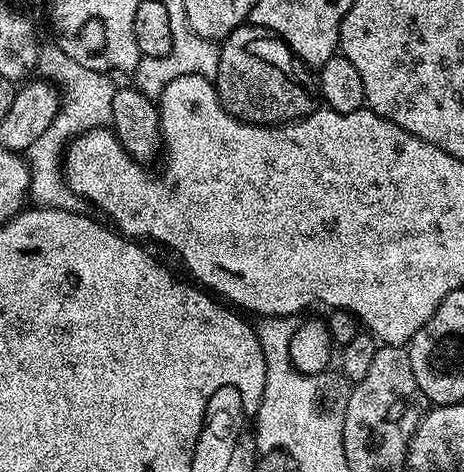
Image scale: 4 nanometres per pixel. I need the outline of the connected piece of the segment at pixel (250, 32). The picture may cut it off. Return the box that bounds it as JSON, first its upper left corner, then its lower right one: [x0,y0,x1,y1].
[214,24,321,124]

